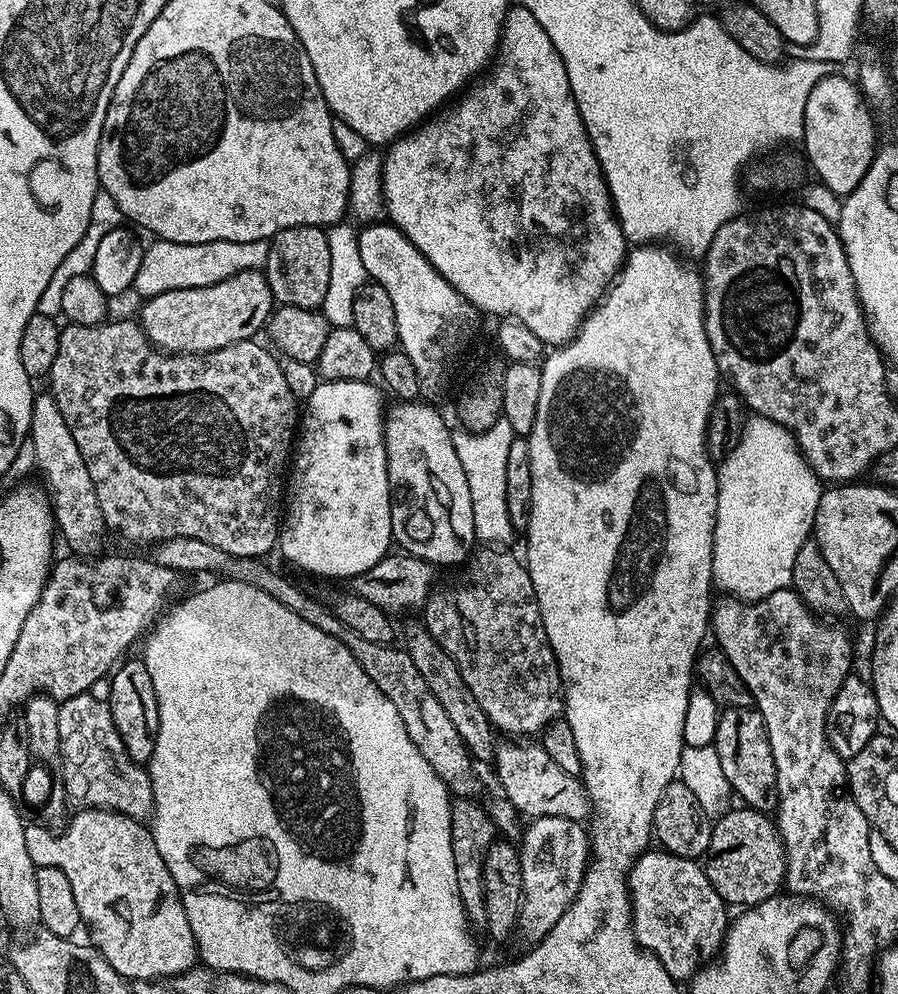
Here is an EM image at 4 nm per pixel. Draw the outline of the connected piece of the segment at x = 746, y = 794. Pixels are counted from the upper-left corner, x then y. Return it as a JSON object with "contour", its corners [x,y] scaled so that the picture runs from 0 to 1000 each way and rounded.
{"contour":[[[807,711],[800,722],[795,752],[800,767],[804,767],[804,779],[808,779],[808,787],[813,787],[816,798],[821,802],[824,800],[832,812],[850,814],[864,792],[864,772],[849,718],[841,711]]]}

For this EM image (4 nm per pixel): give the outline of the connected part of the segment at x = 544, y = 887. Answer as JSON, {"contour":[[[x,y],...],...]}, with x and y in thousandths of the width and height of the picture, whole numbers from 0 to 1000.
{"contour":[[[599,821],[577,845],[579,859],[579,910],[573,933],[588,948],[600,948],[626,920],[646,891],[646,882],[653,872],[653,857],[646,854],[646,832],[640,825],[625,821]]]}

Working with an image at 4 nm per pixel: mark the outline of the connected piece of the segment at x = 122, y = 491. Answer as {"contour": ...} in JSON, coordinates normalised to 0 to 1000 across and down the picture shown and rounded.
{"contour":[[[150,321],[147,322],[129,322],[126,326],[72,325],[67,332],[65,360],[60,360],[56,375],[56,397],[69,414],[82,445],[87,447],[87,457],[91,457],[96,473],[100,473],[100,485],[105,485],[105,497],[109,497],[109,509],[116,518],[117,528],[151,547],[169,547],[173,543],[174,547],[206,539],[233,546],[261,559],[288,561],[302,551],[304,554],[308,550],[314,530],[312,498],[318,495],[318,472],[327,455],[327,440],[332,435],[332,404],[318,388],[312,362],[297,349],[294,351],[292,347],[285,346],[284,341],[266,342],[237,354],[193,353],[188,356],[171,348],[159,329]]]}

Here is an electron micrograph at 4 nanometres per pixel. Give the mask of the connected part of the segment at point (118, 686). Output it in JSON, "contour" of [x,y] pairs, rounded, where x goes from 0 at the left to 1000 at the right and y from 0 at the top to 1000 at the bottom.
{"contour":[[[159,663],[141,664],[124,677],[125,689],[120,692],[118,707],[134,745],[138,748],[141,764],[148,770],[157,771],[164,770],[171,759],[176,738],[176,706],[171,698],[171,686],[167,686],[167,674],[163,674]]]}

